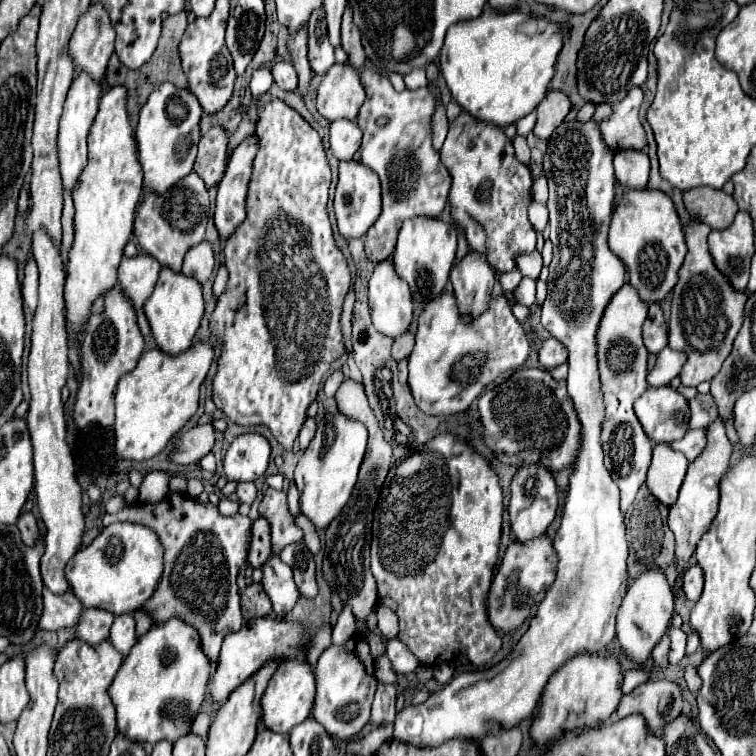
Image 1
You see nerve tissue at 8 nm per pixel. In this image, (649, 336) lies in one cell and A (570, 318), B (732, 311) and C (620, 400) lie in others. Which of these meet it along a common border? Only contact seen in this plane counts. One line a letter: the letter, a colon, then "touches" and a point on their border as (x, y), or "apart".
A: apart
B: touches (668, 335)
C: touches (641, 331)

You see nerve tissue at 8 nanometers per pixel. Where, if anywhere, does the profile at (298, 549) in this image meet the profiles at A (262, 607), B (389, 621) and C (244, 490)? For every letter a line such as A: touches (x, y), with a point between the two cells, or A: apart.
A: apart
B: apart
C: apart

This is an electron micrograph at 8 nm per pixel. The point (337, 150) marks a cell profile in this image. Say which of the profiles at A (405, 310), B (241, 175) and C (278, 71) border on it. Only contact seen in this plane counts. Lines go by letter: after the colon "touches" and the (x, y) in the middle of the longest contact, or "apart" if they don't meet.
A: apart
B: apart
C: apart

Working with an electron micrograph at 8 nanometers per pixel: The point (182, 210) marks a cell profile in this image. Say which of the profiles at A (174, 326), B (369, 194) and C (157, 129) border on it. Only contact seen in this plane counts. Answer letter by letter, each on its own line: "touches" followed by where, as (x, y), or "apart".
A: touches (171, 269)
B: apart
C: touches (169, 188)

